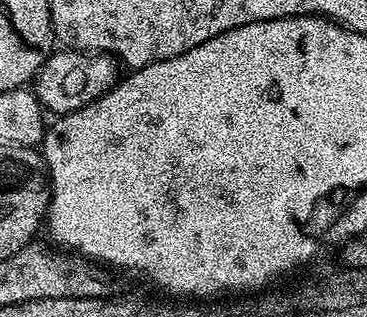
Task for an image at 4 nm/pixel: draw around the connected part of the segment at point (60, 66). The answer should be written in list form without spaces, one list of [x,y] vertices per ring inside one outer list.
[[[59,48],[48,56],[39,73],[35,75],[33,93],[39,99],[40,106],[50,113],[52,110],[52,115],[58,116],[96,102],[101,96],[105,96],[105,92],[114,88],[120,77],[120,63],[110,54]]]

